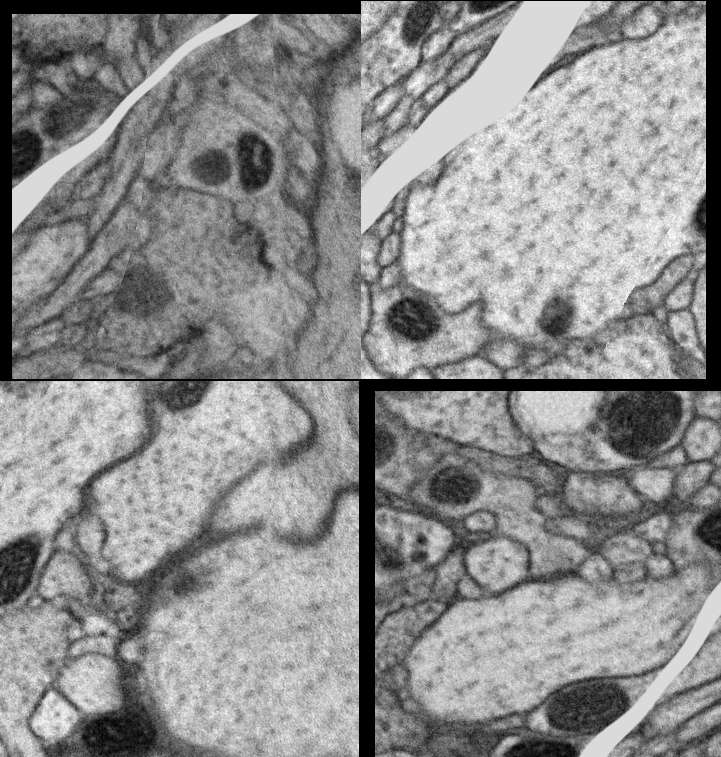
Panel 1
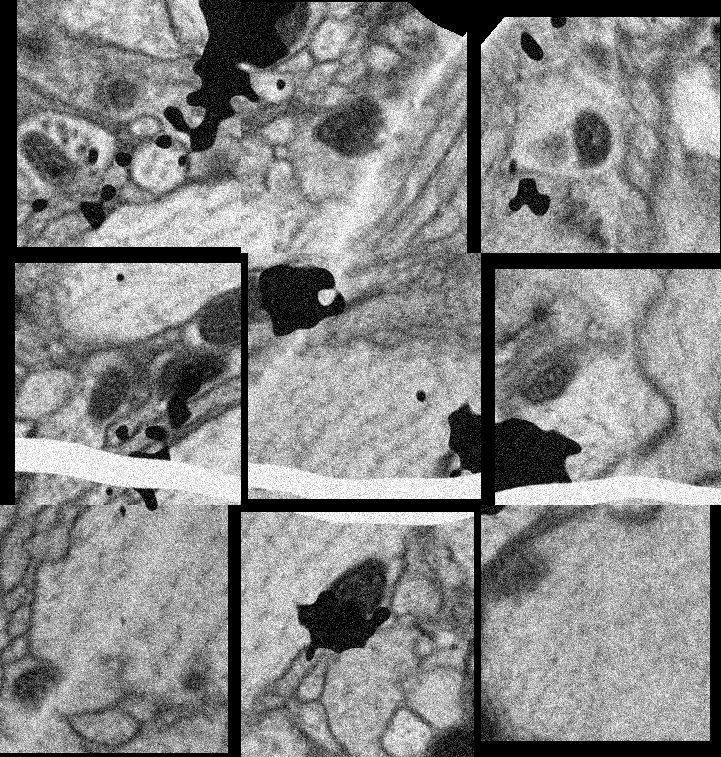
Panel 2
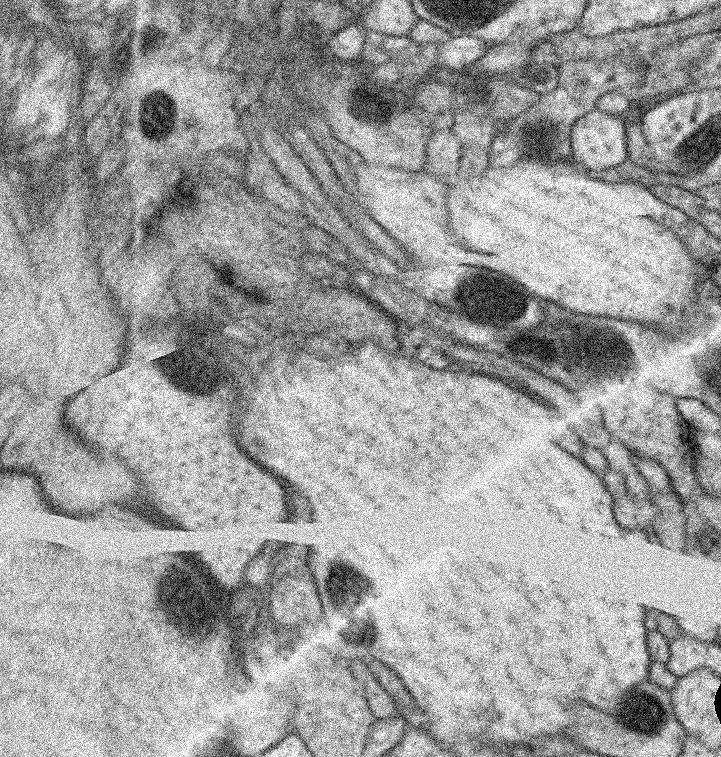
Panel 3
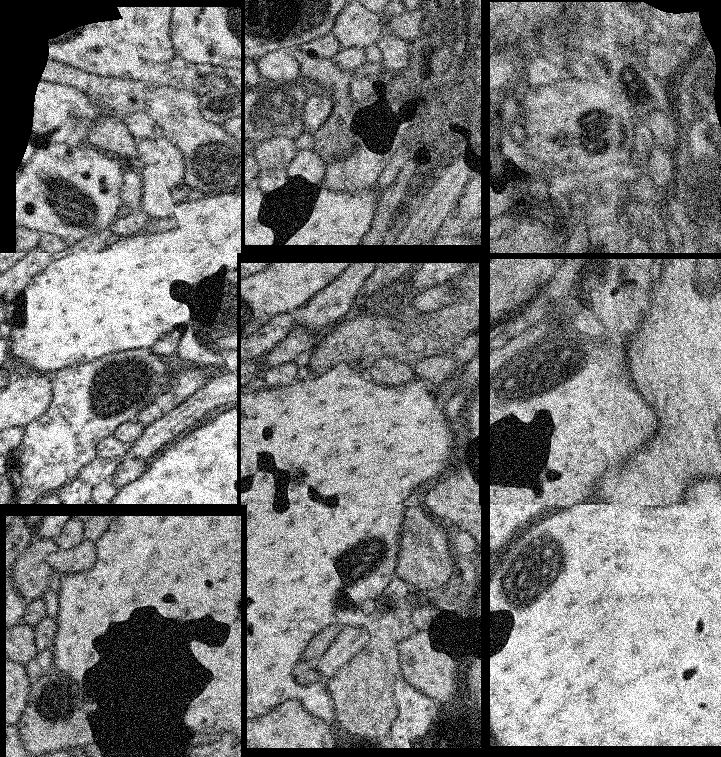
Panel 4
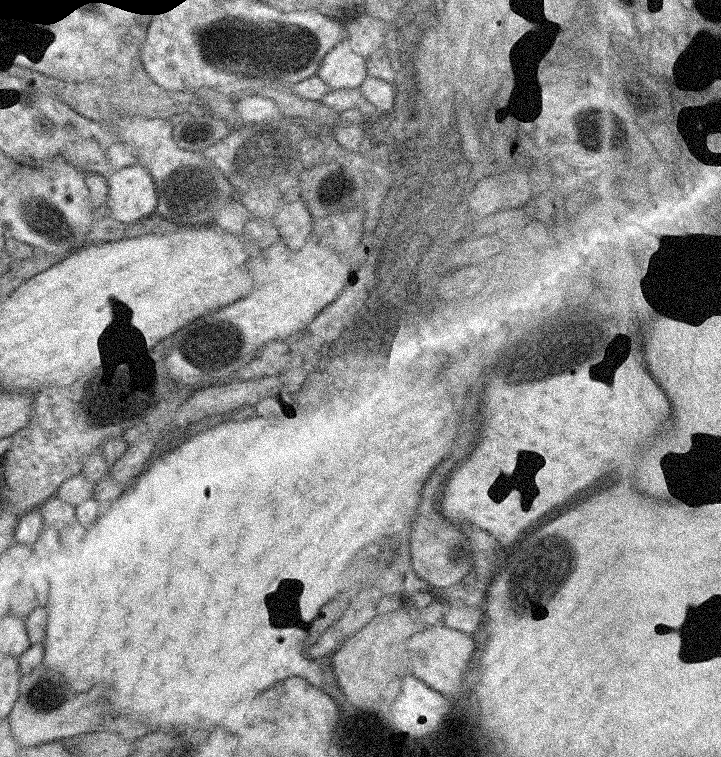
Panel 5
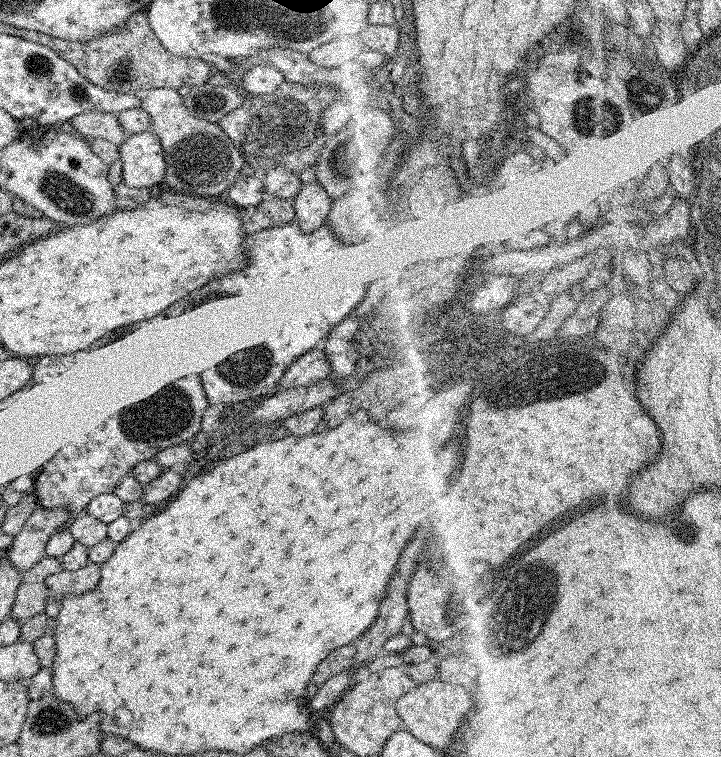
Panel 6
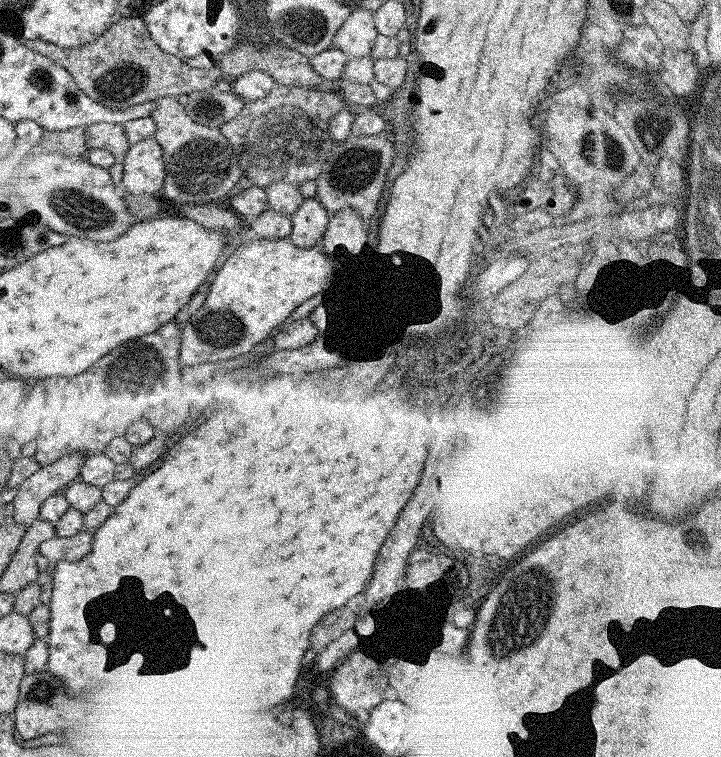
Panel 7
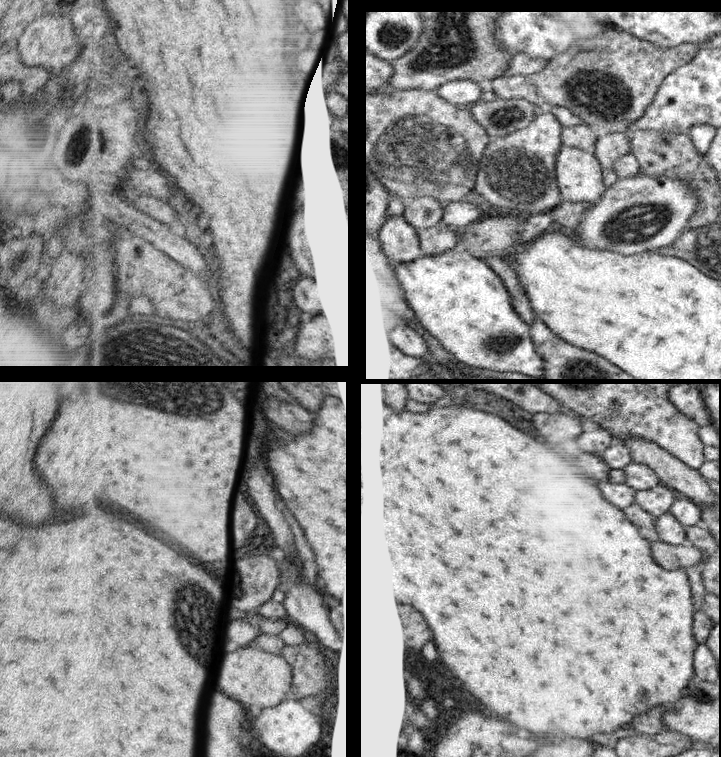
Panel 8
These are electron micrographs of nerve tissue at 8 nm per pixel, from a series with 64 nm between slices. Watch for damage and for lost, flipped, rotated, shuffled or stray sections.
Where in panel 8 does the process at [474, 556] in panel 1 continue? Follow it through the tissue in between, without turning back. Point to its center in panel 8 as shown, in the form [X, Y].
[579, 179]

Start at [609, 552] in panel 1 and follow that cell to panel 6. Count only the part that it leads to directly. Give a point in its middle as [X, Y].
[278, 182]

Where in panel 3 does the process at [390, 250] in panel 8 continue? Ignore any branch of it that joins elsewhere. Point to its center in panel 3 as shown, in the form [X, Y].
[443, 153]

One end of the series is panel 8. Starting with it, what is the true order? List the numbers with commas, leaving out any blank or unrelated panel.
8, 7, 6, 5, 4, 3, 2, 1

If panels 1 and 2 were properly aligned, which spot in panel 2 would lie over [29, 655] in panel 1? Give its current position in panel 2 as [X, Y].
[382, 674]

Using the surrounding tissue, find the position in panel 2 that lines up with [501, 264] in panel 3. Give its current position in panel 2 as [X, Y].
[226, 287]

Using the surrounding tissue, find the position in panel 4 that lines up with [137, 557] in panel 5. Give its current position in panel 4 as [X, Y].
[145, 569]

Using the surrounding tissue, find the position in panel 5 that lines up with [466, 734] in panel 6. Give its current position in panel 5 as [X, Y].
[467, 679]

